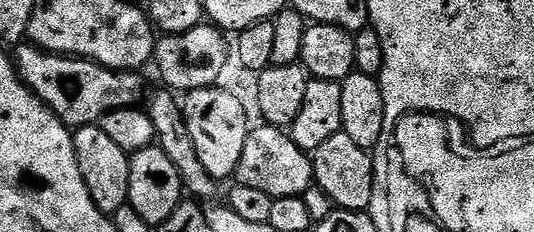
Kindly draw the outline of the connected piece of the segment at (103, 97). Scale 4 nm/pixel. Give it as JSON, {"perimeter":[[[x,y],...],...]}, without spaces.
{"perimeter":[[[33,46],[19,47],[17,52],[16,67],[22,83],[71,129],[98,124],[112,110],[132,108],[143,103],[142,80],[137,71],[118,72],[115,68],[105,68],[95,60],[83,60],[81,56],[59,56],[57,52],[46,52]]]}

